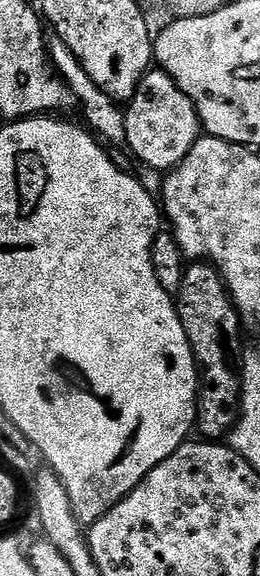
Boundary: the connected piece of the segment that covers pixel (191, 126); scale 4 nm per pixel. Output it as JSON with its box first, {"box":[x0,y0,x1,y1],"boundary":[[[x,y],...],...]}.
{"box":[125,70,201,173],"boundary":[[[152,70],[137,86],[135,96],[125,108],[127,114],[126,147],[140,161],[140,165],[155,168],[161,173],[168,173],[183,161],[185,154],[201,135],[199,115],[193,102],[162,70]]]}

